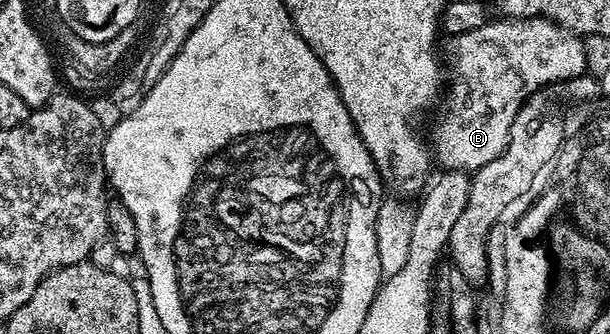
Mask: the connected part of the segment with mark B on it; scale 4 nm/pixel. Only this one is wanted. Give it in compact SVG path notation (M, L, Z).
M498 17L496 20L490 20L483 24L483 28L475 28L475 32L463 32L462 34L454 34L448 39L449 41L449 62L447 58L447 97L444 99L445 111L441 114L441 123L433 130L433 138L431 137L431 154L439 167L445 170L461 170L466 172L475 172L479 168L483 168L487 164L491 164L491 160L495 160L505 150L506 144L509 143L509 133L511 132L511 124L513 118L525 105L525 99L529 98L536 90L545 90L552 87L558 82L574 78L580 74L586 73L586 53L584 41L572 30L564 30L558 26L556 22L551 22L547 18L507 18Z

